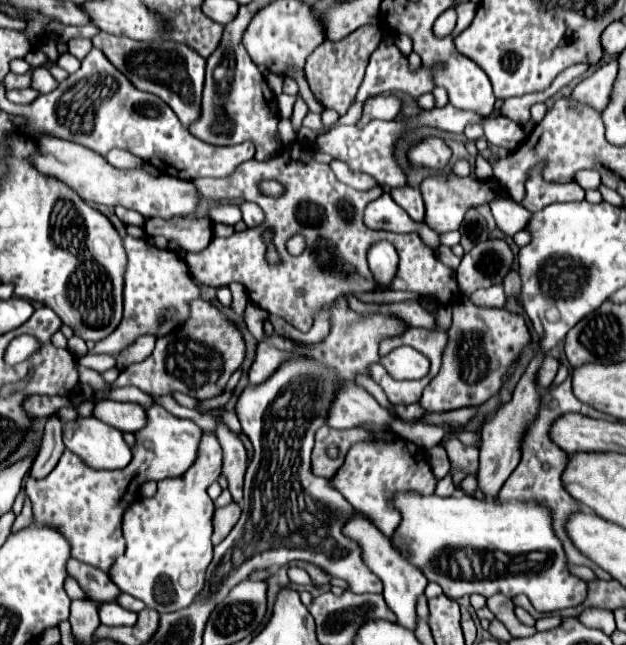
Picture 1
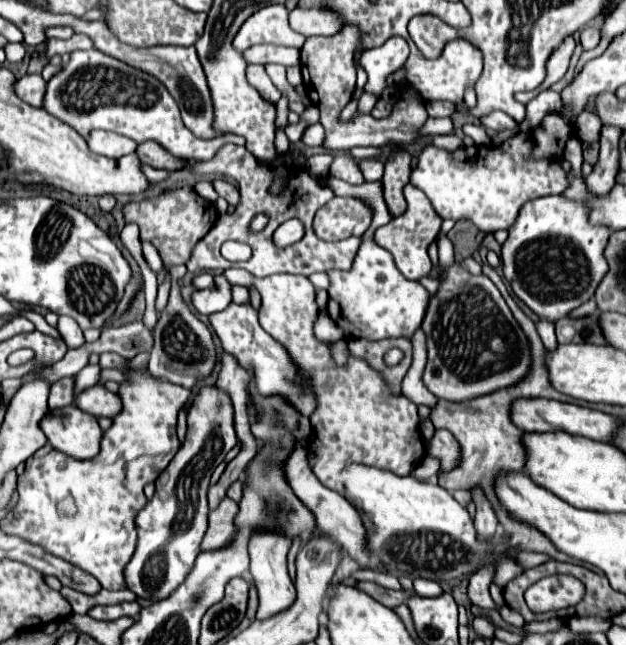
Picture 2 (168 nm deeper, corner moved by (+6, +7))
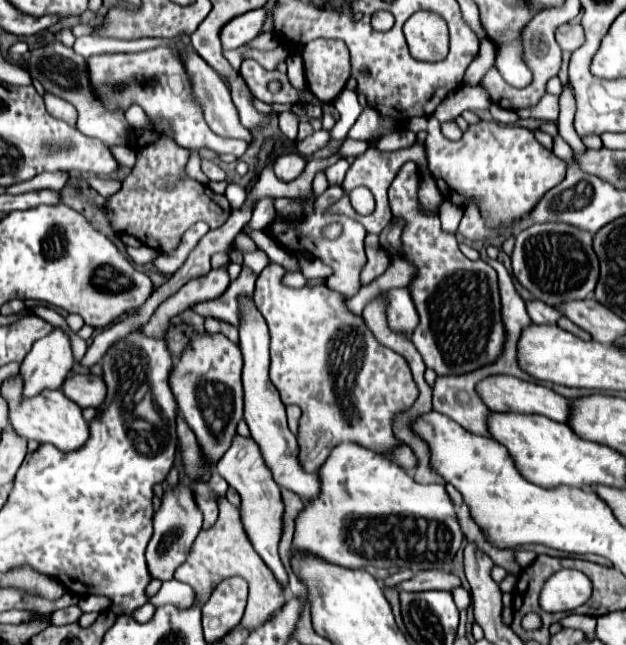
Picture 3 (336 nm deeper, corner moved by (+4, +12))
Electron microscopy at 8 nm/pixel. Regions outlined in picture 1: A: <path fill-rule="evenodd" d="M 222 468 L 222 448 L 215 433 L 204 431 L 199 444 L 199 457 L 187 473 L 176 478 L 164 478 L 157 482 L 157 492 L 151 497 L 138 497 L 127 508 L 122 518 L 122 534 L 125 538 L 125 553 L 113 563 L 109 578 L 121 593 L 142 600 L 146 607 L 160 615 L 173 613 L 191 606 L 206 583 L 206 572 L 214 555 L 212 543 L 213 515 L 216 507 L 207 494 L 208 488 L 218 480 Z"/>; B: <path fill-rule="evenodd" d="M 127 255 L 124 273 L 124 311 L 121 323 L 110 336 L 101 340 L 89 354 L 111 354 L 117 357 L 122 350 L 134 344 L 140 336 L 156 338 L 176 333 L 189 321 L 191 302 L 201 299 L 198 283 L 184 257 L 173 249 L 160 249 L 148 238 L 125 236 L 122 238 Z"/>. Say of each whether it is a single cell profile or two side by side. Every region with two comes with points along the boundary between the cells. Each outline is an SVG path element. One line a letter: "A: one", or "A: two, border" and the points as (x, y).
A: one
B: one

